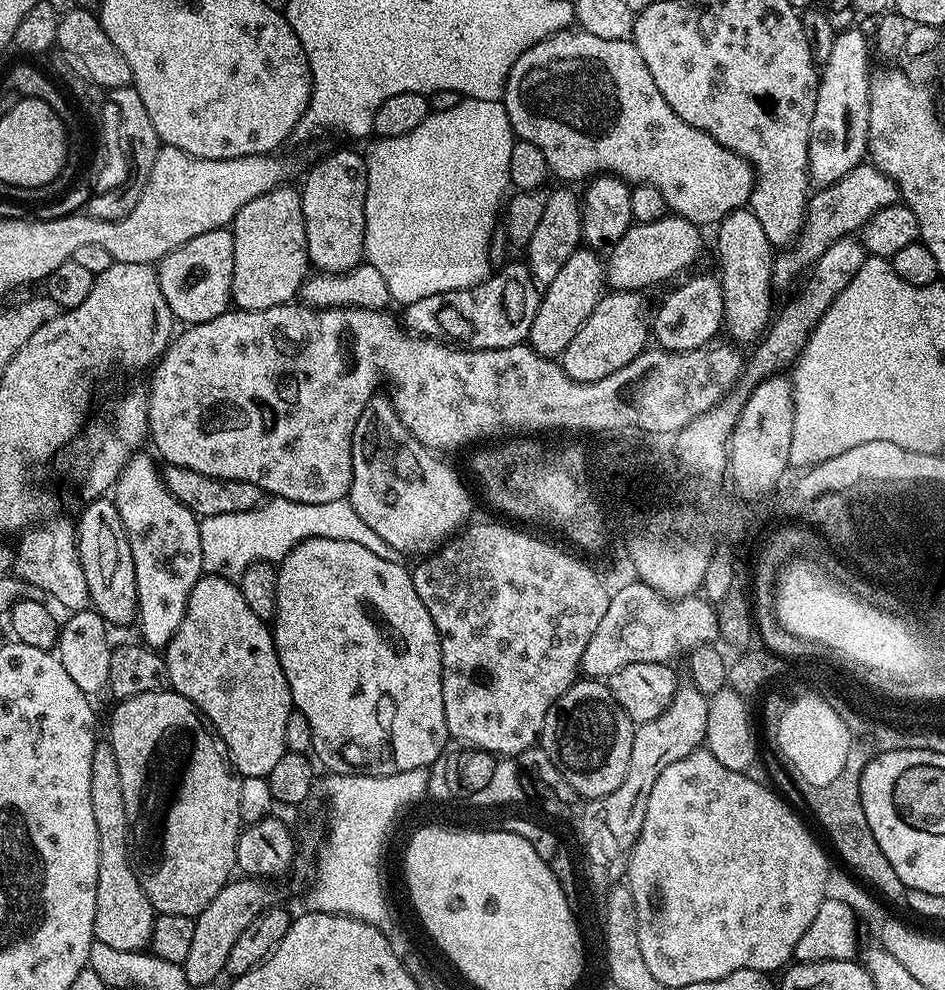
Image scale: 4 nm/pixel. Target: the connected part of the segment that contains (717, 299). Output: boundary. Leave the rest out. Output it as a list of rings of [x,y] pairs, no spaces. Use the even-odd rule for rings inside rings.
[[[715,275],[690,277],[685,284],[678,285],[654,312],[654,340],[667,352],[689,352],[711,345],[723,328],[724,299],[722,286]]]

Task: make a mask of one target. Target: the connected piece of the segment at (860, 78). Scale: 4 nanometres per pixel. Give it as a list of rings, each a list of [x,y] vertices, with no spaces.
[[[853,26],[845,32],[835,33],[831,38],[832,45],[828,48],[828,57],[822,60],[819,69],[820,89],[814,110],[814,122],[810,126],[810,146],[808,147],[808,175],[811,183],[816,186],[833,184],[838,178],[845,176],[854,166],[858,166],[868,150],[868,131],[870,130],[870,86],[868,77],[868,52],[870,56],[870,40]]]

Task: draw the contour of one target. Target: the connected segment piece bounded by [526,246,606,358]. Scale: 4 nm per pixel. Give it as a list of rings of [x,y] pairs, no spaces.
[[[587,246],[577,248],[574,254],[570,254],[570,258],[566,258],[554,282],[550,282],[543,289],[538,314],[534,314],[534,326],[530,326],[526,341],[528,347],[533,348],[538,355],[549,358],[563,357],[566,346],[570,346],[570,338],[574,338],[574,334],[582,330],[586,318],[590,318],[606,284],[605,261],[596,256],[599,255]]]

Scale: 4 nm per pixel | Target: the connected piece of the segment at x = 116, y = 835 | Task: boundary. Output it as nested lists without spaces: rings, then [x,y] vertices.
[[[108,742],[97,743],[92,755],[90,803],[94,809],[94,823],[98,825],[98,886],[92,935],[114,950],[138,952],[147,949],[152,943],[157,913],[132,868],[122,778],[118,778],[118,758],[114,758],[114,750]]]

